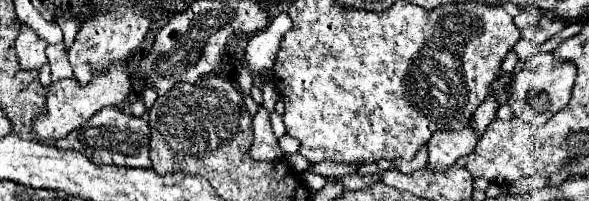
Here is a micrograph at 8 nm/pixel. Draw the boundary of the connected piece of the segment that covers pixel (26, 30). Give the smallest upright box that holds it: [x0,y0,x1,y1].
[16,25,48,69]

